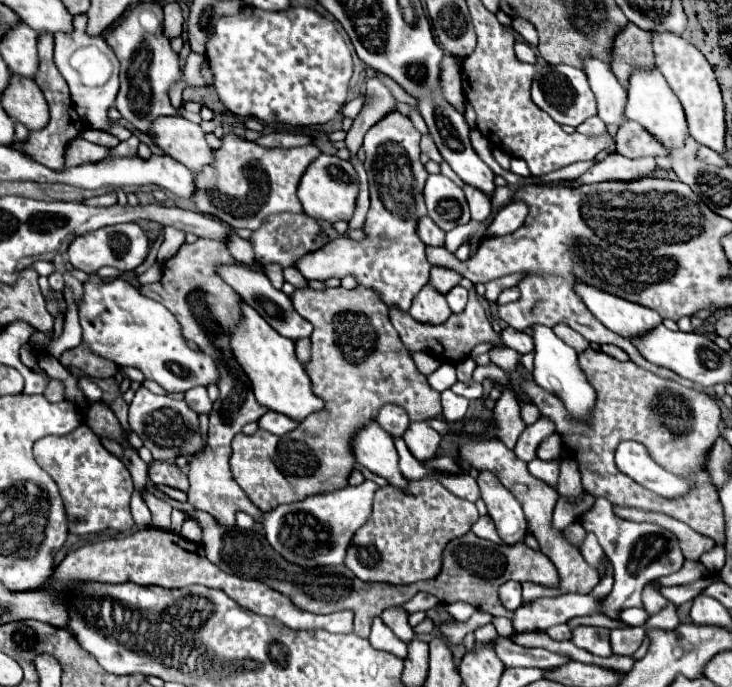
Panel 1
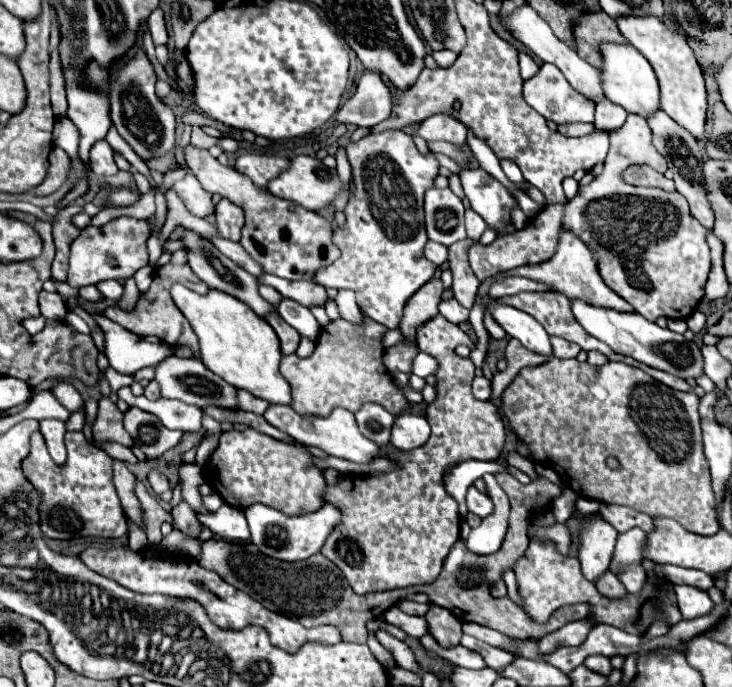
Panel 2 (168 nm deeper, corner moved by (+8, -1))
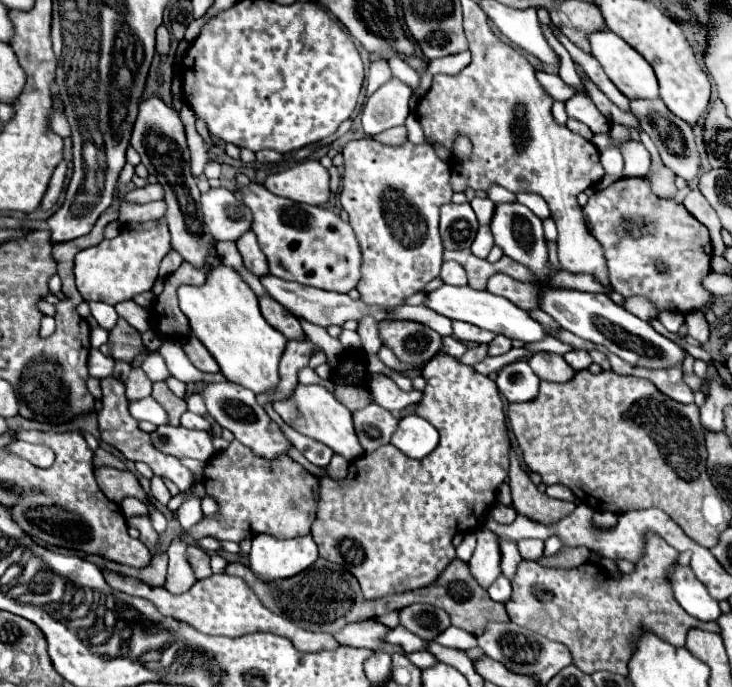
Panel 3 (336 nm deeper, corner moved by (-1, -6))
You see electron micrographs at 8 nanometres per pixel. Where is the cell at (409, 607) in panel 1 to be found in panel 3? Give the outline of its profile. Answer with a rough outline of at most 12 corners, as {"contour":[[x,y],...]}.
{"contour":[[407,605],[399,625],[425,641],[451,627],[447,611]]}

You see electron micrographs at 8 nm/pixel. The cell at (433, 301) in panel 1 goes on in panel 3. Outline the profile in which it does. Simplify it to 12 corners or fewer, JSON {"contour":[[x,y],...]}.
{"contour":[[425,365],[427,457],[319,477],[311,535],[367,599],[431,585],[509,473],[495,381]]}

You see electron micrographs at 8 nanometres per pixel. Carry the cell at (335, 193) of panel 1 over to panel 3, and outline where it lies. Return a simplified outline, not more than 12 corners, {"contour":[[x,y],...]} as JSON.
{"contour":[[319,161],[271,173],[273,195],[327,203],[329,173]]}

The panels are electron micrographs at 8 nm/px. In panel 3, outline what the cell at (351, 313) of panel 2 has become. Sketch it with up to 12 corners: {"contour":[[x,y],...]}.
{"contour":[[373,317],[359,321],[361,346],[367,355],[382,346],[378,322]]}

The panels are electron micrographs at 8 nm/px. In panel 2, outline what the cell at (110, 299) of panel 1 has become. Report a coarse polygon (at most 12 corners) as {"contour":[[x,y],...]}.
{"contour":[[196,358],[154,366],[164,398],[238,408],[234,386]]}

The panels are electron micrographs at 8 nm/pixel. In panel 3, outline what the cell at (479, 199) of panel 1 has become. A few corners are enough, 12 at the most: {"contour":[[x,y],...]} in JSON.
{"contour":[[479,227],[471,251],[487,259],[493,247],[491,229]]}

